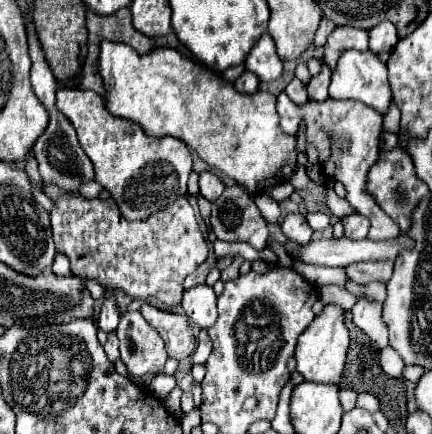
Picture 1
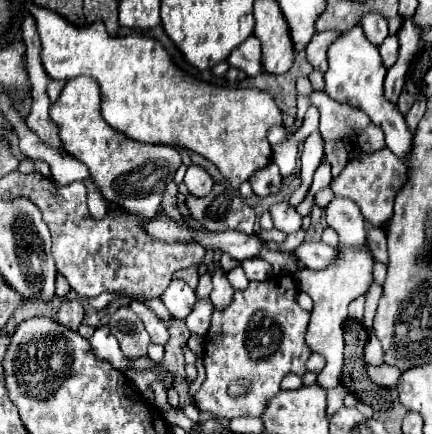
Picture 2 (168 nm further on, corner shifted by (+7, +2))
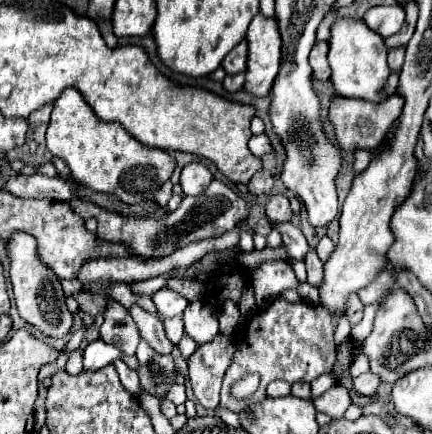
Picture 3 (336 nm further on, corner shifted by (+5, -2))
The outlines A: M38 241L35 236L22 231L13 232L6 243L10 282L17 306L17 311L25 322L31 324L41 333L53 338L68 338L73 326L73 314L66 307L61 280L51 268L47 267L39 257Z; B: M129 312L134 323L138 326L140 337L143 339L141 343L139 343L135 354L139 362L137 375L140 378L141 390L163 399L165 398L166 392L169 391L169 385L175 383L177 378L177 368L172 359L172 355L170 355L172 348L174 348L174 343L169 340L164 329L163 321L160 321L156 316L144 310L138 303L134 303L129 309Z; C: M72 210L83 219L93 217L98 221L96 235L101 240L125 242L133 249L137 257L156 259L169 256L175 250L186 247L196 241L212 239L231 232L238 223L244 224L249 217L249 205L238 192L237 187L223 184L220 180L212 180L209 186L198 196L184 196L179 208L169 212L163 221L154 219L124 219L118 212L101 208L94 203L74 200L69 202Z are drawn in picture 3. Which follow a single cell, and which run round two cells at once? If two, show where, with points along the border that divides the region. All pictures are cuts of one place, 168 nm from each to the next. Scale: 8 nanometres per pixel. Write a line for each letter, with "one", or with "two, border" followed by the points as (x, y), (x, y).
A: one
B: two, border (143, 340), (159, 353), (169, 355)
C: one

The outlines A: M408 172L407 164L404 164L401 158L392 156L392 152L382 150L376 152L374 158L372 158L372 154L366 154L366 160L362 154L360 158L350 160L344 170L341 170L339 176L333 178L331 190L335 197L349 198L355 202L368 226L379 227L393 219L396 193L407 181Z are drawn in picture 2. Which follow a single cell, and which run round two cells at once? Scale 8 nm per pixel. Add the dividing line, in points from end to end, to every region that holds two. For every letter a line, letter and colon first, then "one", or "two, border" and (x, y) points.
A: one

